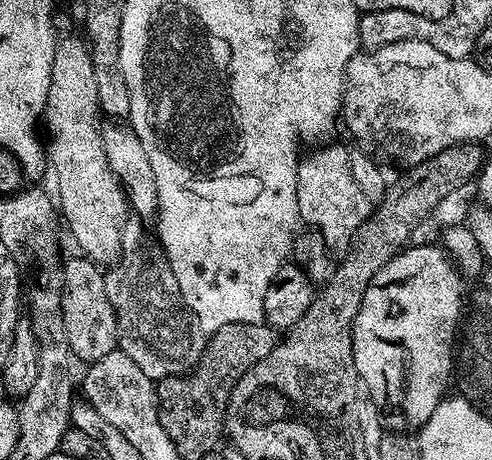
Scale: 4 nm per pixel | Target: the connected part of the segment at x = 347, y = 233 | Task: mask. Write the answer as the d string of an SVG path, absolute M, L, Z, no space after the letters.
M330 144L316 147L300 159L295 185L300 221L308 229L318 232L324 242L335 250L338 244L350 245L361 222L370 216L372 205L367 203L365 194L361 194L357 182L353 182L353 170L349 166L351 152L339 144Z

